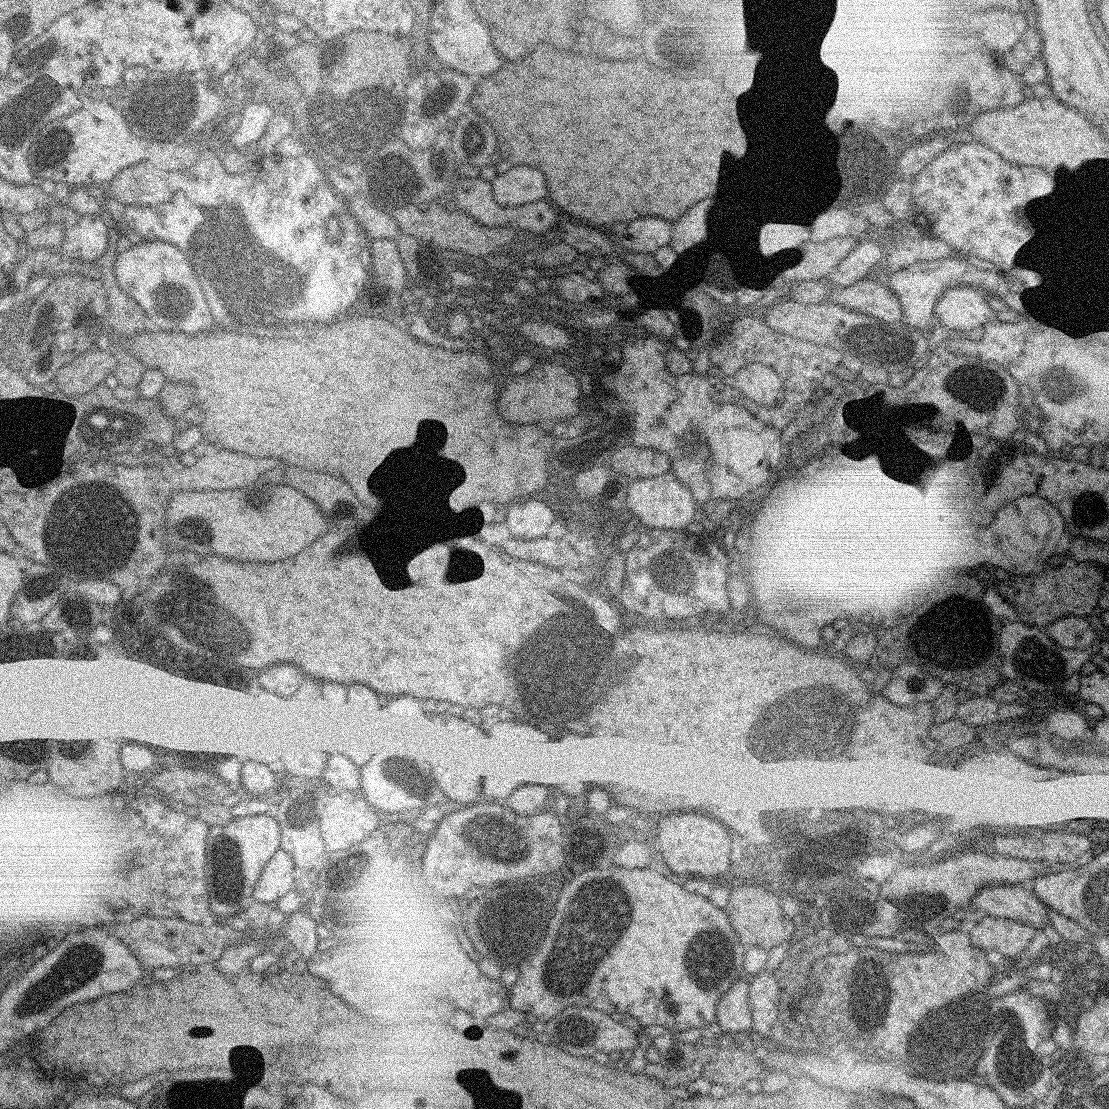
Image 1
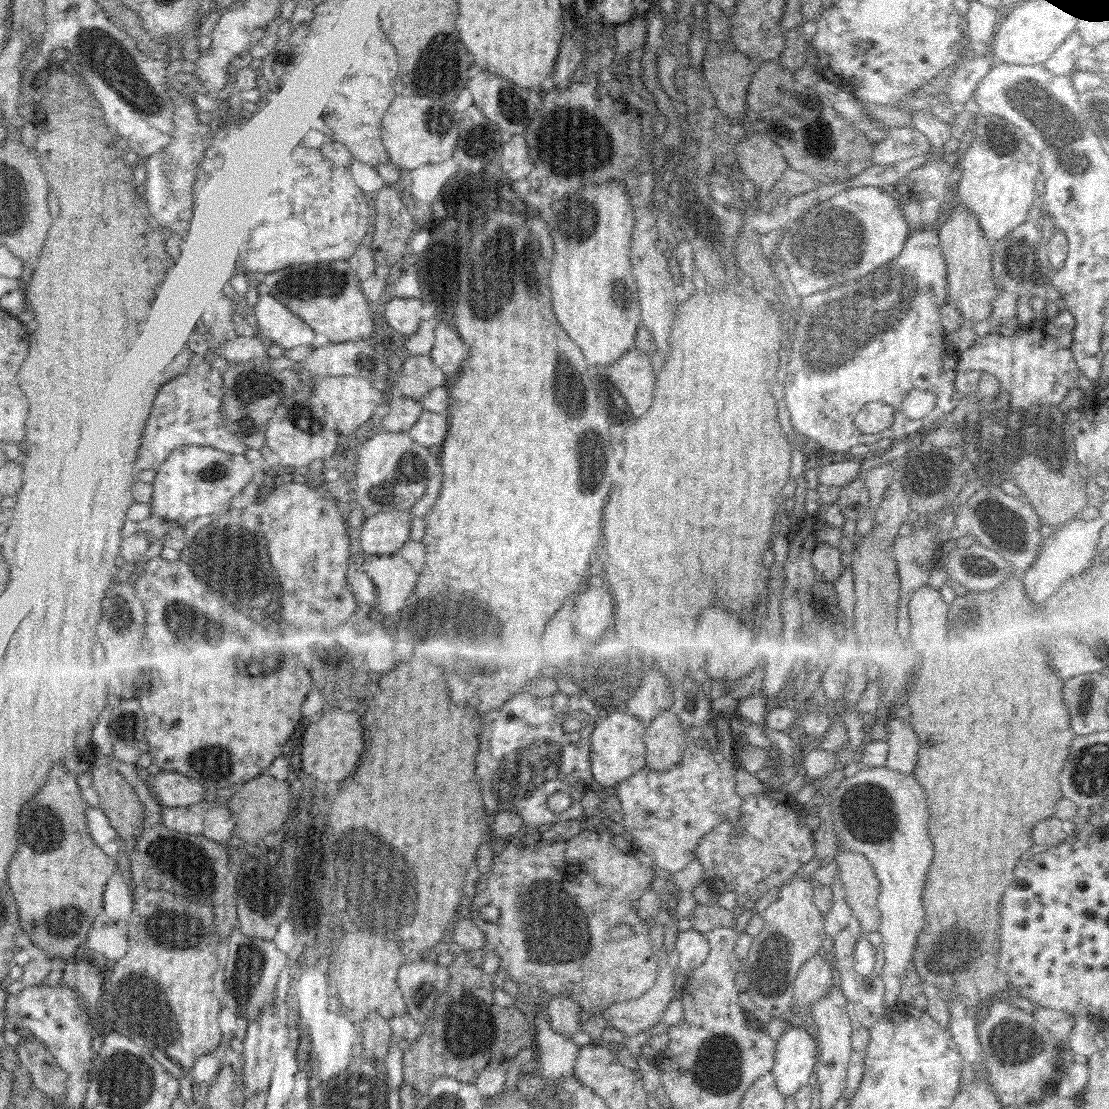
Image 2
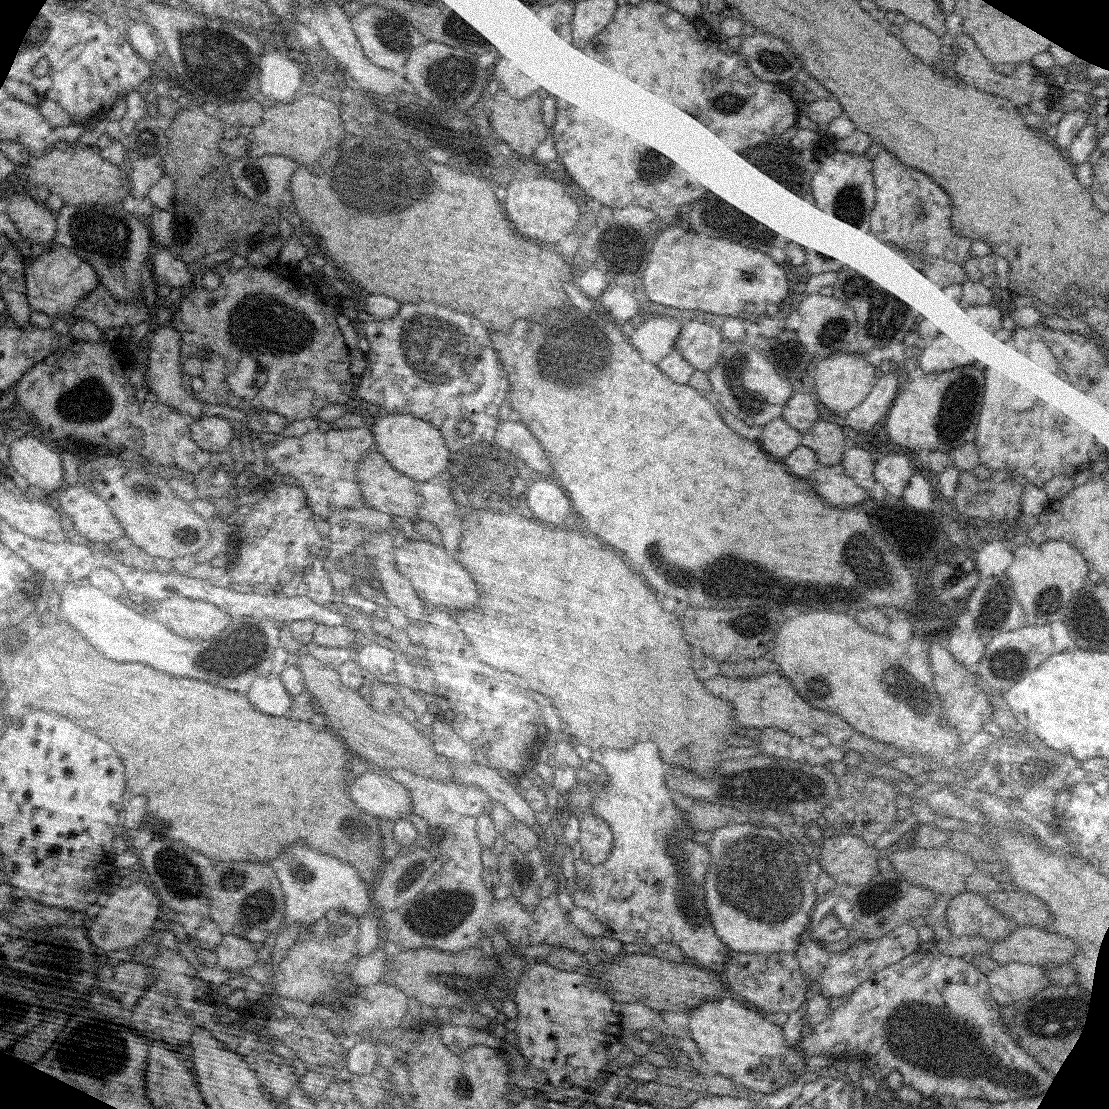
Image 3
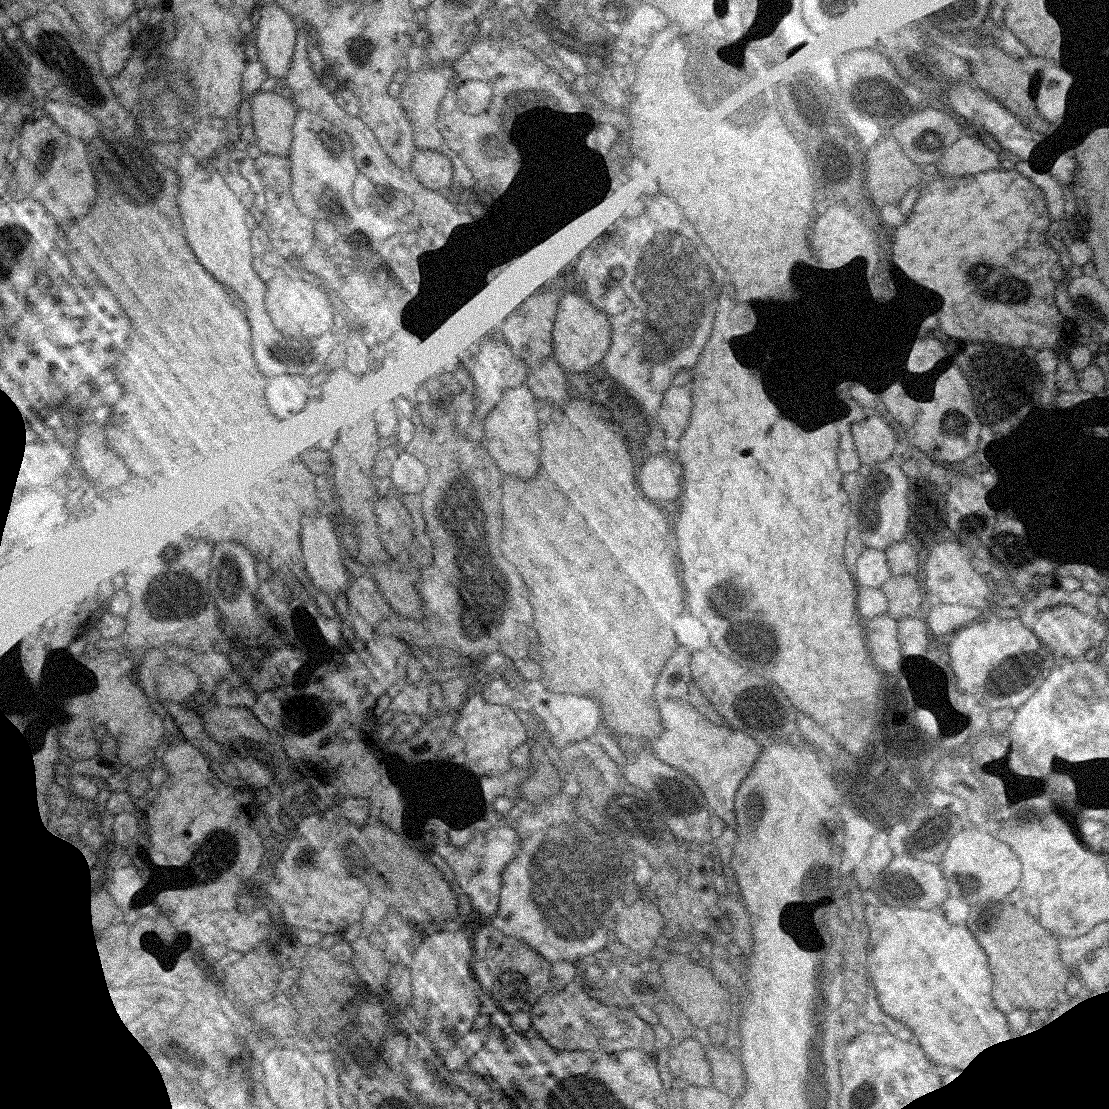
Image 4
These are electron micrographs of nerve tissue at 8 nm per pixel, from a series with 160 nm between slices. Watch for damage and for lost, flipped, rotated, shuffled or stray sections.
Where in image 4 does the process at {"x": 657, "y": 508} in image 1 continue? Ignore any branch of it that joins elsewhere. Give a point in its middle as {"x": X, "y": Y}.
{"x": 580, "y": 336}

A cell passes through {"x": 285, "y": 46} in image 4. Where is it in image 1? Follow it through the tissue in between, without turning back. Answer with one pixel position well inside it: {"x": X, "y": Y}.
{"x": 963, "y": 307}

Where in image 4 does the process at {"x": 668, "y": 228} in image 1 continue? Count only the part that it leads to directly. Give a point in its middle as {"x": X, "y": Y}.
{"x": 285, "y": 396}

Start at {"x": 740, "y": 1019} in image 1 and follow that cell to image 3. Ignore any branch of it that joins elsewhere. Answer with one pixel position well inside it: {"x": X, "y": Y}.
{"x": 593, "y": 14}

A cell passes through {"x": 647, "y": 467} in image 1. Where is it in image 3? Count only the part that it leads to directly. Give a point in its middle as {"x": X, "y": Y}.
{"x": 392, "y": 492}

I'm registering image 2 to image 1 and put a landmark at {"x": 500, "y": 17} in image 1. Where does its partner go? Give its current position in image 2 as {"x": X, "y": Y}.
{"x": 1087, "y": 590}

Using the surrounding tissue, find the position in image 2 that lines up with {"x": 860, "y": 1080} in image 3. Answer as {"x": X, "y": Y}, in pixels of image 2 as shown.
{"x": 981, "y": 79}

